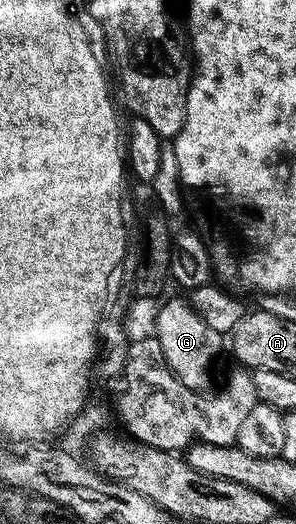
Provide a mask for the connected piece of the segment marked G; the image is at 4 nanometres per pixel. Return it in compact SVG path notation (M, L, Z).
M184 298L170 299L161 304L159 316L156 317L156 338L172 374L189 387L205 388L210 370L214 367L214 358L221 353L222 347L224 351L224 335L206 325L202 315Z

